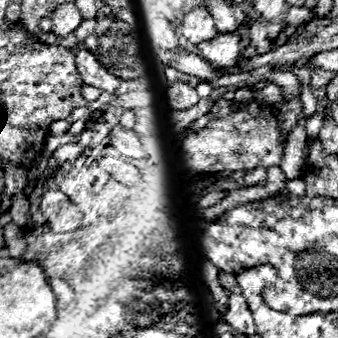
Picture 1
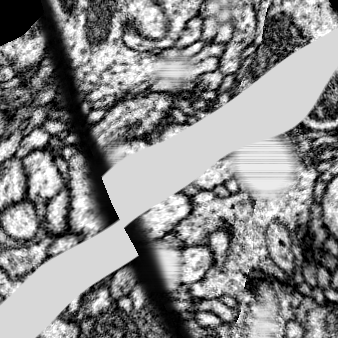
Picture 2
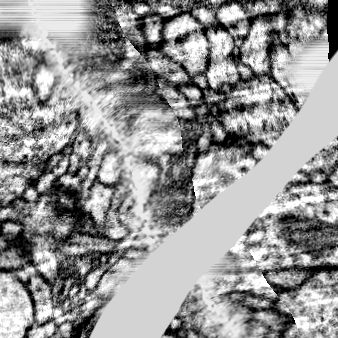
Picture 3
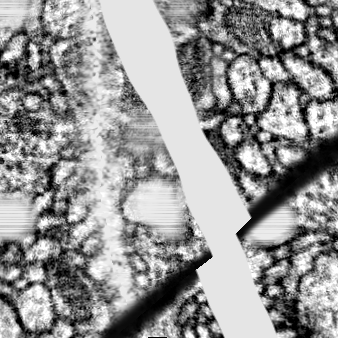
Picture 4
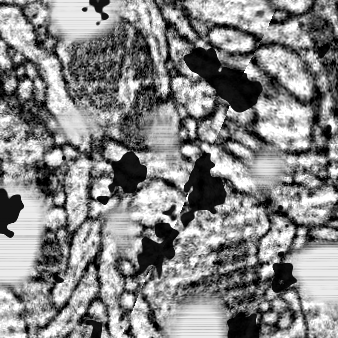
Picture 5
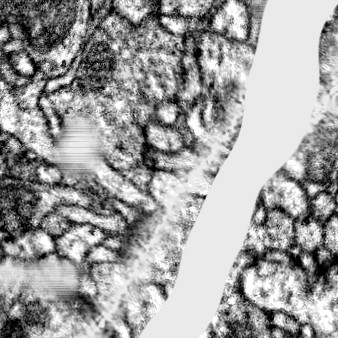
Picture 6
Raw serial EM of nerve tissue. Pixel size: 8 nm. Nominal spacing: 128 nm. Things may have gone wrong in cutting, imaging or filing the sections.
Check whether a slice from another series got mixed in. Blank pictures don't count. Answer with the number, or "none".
none

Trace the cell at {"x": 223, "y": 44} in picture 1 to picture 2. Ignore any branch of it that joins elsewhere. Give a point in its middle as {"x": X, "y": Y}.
{"x": 45, "y": 180}

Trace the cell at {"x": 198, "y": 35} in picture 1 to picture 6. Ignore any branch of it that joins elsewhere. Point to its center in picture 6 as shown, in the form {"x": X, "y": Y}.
{"x": 233, "y": 20}

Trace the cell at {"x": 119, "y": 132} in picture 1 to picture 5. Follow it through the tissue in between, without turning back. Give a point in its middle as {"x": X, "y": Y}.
{"x": 65, "y": 321}

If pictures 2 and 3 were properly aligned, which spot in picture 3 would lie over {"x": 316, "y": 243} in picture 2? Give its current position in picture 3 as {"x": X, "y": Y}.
{"x": 0, "y": 242}

